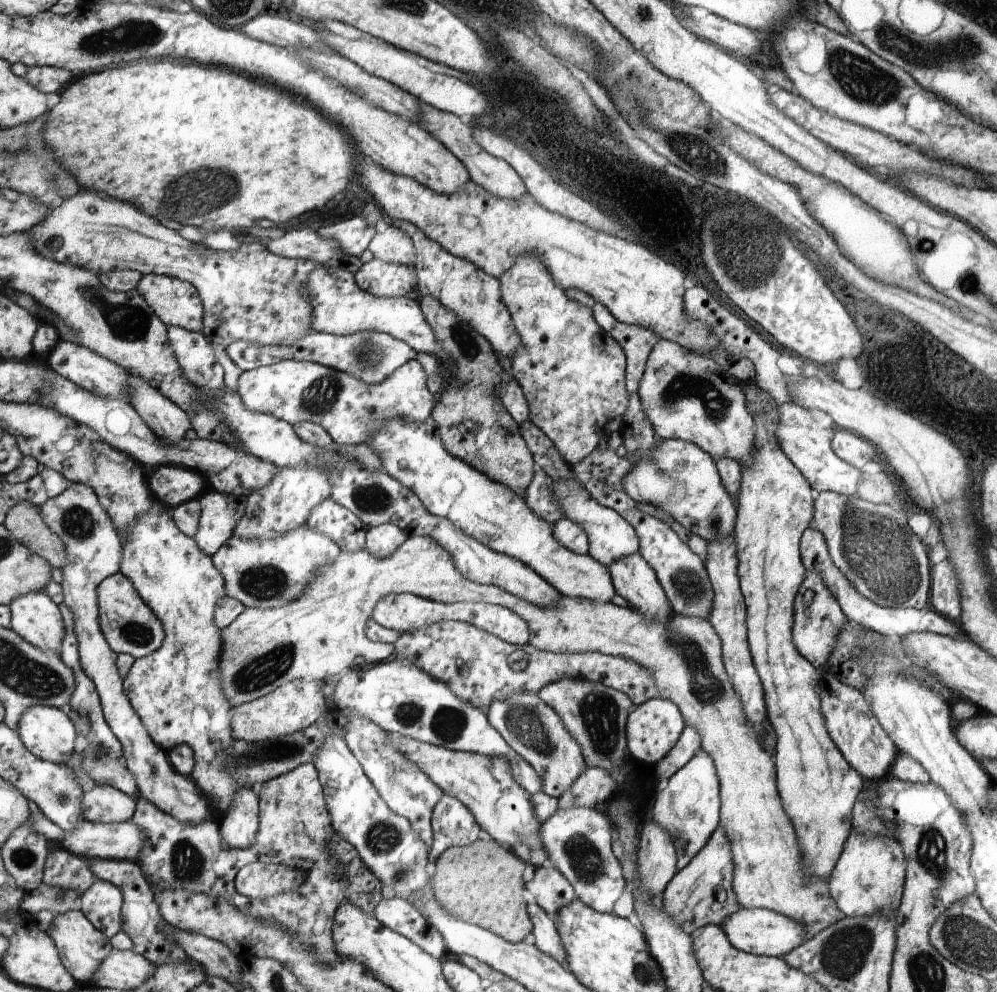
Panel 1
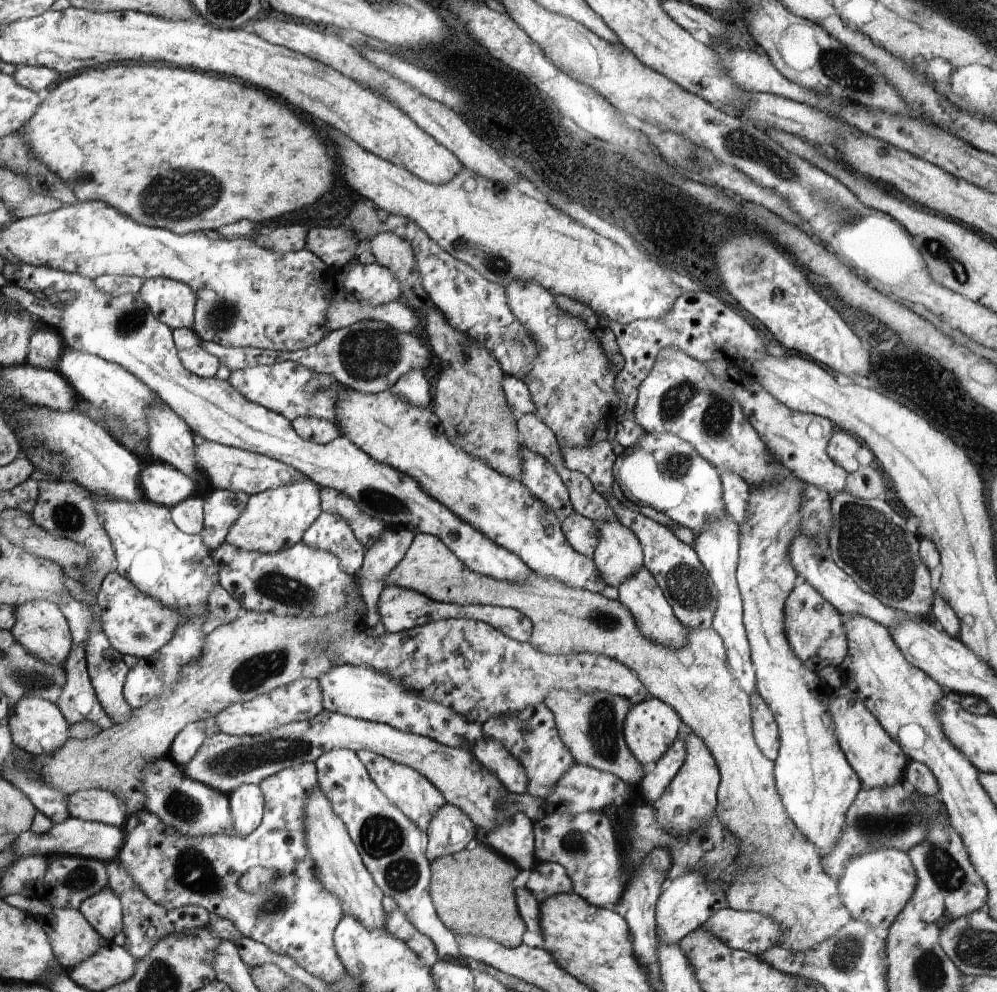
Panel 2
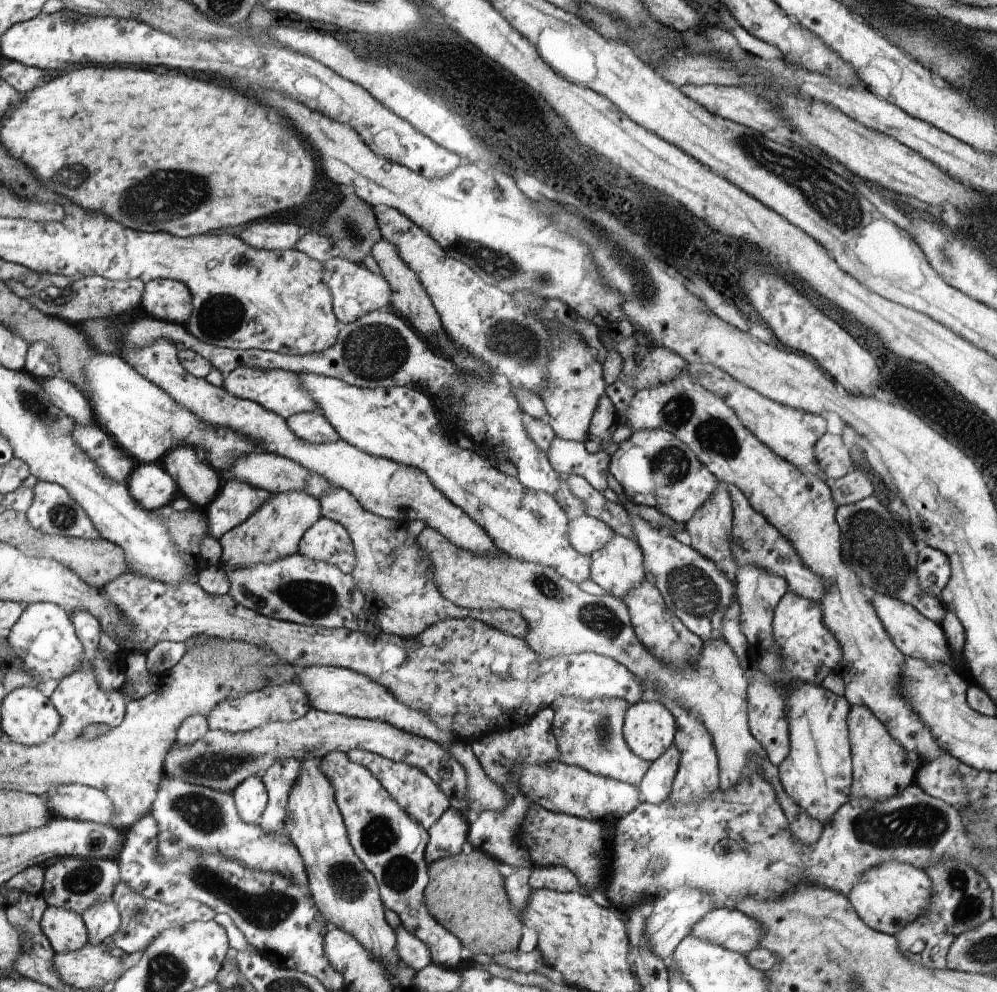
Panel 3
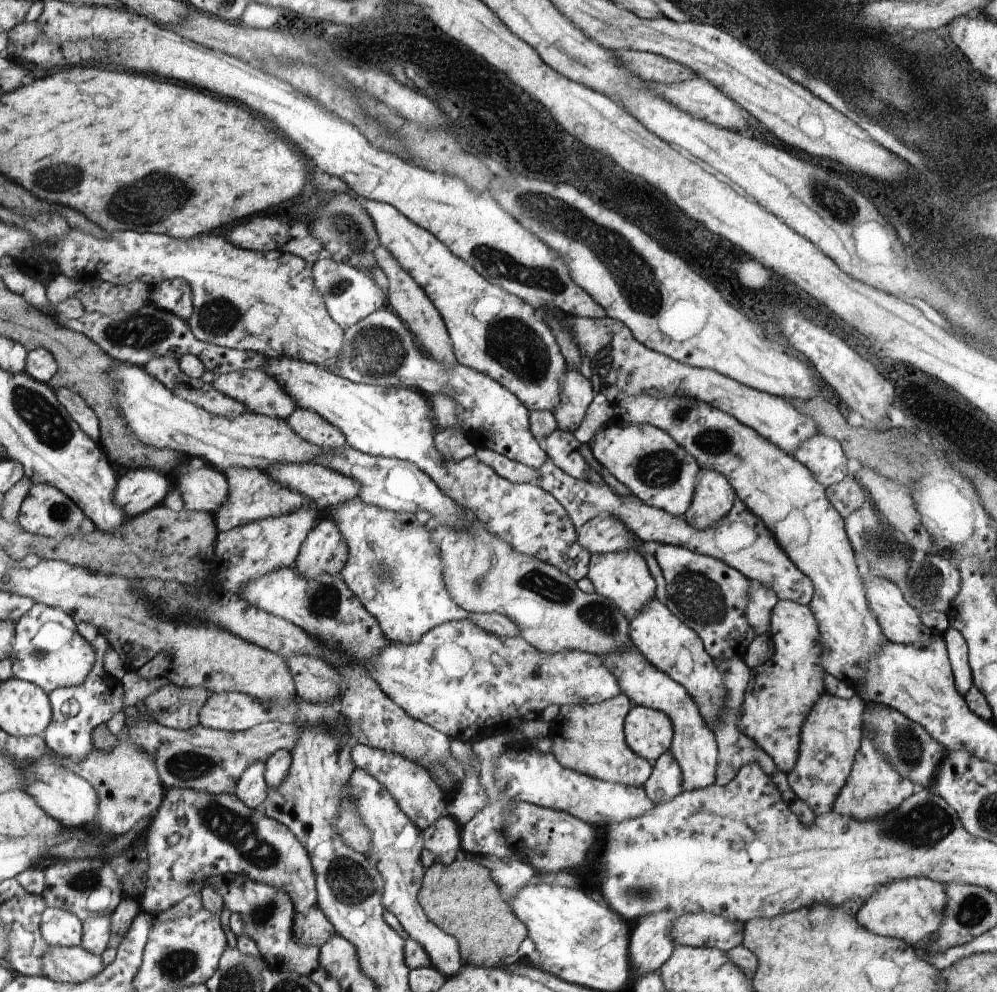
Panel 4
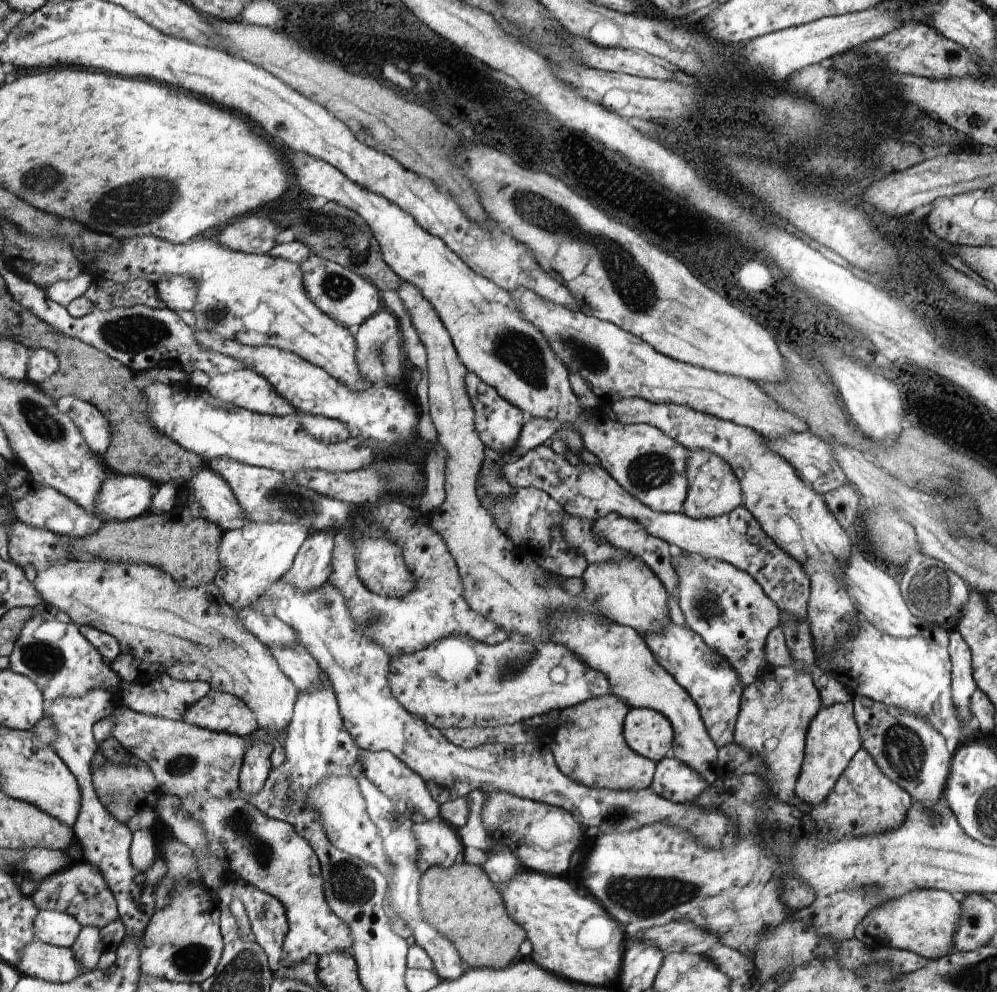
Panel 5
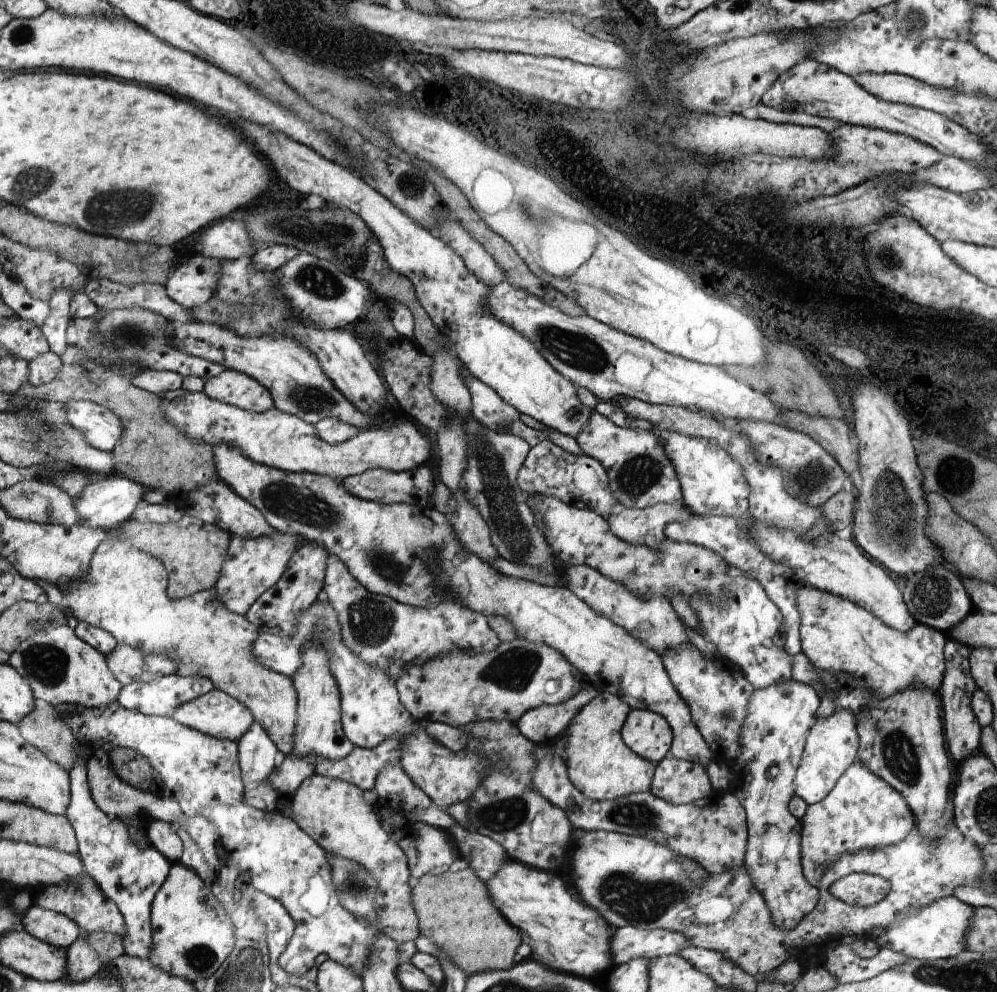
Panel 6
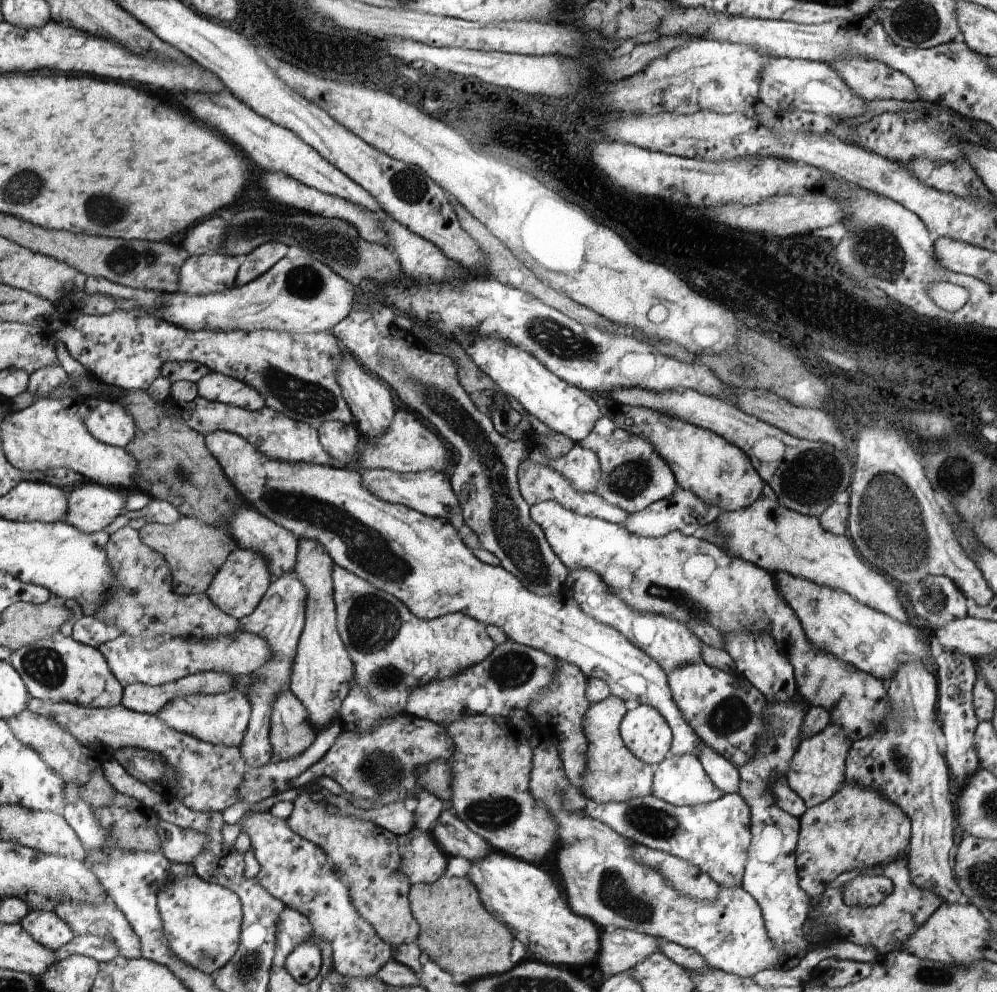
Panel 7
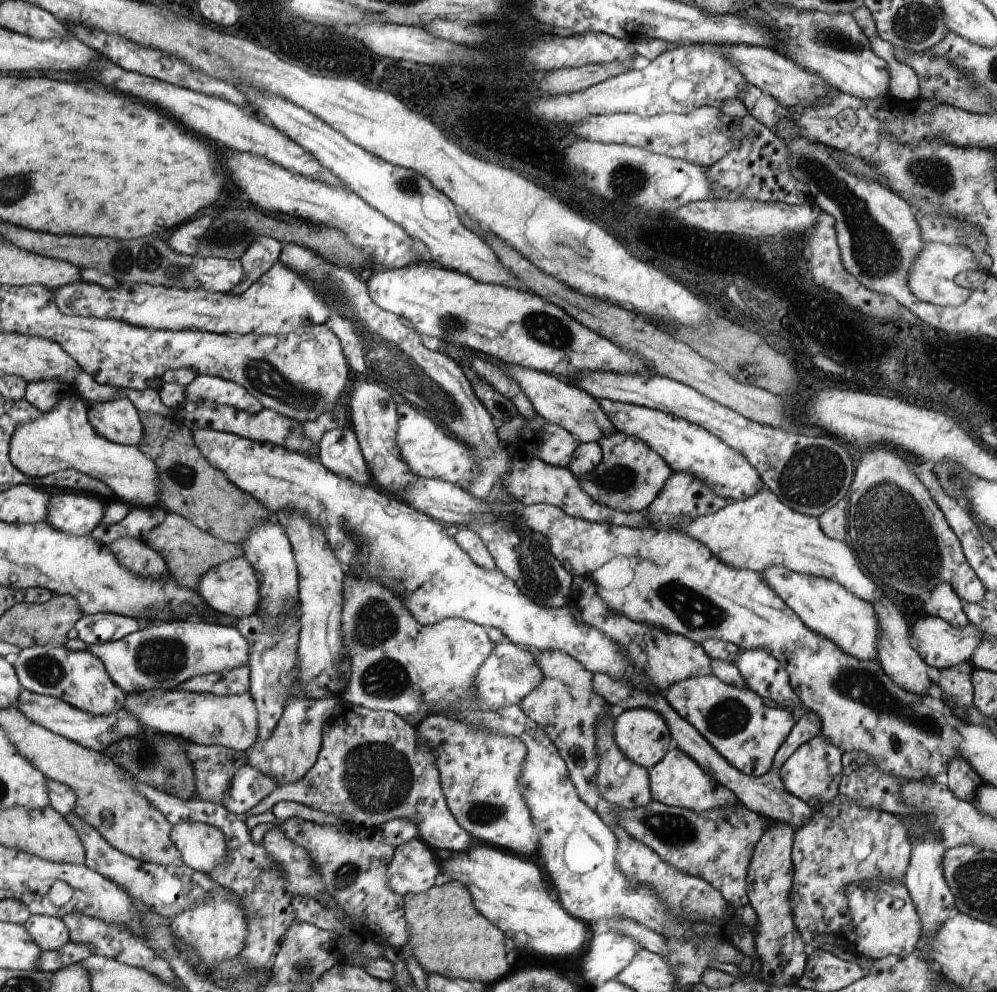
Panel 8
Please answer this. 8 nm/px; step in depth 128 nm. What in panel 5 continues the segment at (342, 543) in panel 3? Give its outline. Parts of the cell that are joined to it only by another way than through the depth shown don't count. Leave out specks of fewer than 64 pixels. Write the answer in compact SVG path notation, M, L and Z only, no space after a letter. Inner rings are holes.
M311 531L300 546L287 573L280 579L301 592L317 590L331 572L334 533Z

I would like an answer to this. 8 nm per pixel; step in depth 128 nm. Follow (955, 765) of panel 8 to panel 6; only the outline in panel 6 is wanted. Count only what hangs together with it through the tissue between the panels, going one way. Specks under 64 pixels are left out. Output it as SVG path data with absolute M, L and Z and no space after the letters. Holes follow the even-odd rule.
M950 638L943 648L943 654L945 654L945 672L943 672L943 680L941 680L941 686L939 686L937 695L940 700L943 736L945 737L947 752L953 765L979 752L980 726L970 707L970 698L976 689L976 684L970 675L968 664L969 653L970 648Z

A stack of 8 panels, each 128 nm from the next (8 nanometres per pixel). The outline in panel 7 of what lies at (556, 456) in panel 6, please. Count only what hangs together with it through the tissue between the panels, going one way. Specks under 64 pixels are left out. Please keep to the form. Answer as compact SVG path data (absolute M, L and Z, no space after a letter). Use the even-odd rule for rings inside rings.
M574 443L573 448L557 460L547 460L541 450L531 448L528 460L546 463L549 468L557 470L561 476L565 476L572 483L577 492L595 493L595 486L600 482L599 459L593 450L584 448L579 443Z

